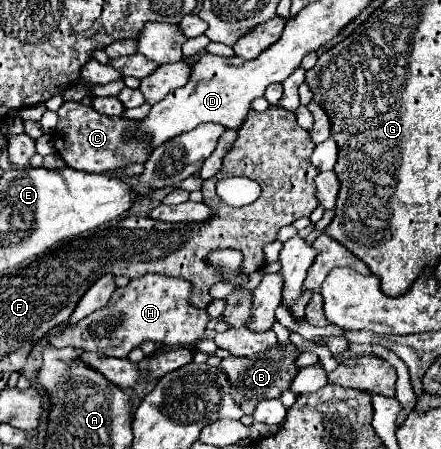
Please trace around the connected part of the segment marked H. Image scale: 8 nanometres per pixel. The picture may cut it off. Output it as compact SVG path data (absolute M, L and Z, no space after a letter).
M146 274L142 278L130 280L128 286L118 288L102 310L96 310L92 316L86 316L80 322L68 328L64 326L56 334L50 334L48 342L54 348L72 346L78 350L102 352L114 358L126 358L128 352L140 346L144 340L168 346L192 346L198 340L202 340L210 318L206 310L188 304L190 292L192 292L190 282L182 278Z

